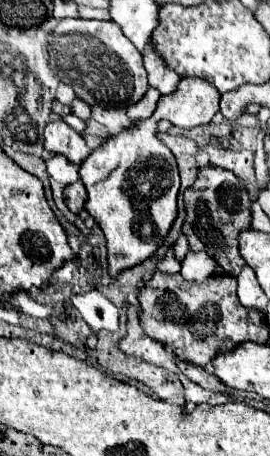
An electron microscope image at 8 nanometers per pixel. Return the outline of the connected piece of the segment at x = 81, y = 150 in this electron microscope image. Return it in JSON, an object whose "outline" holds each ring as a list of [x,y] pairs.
{"outline":[[[62,119],[50,121],[46,131],[46,141],[44,147],[52,153],[64,155],[68,161],[72,161],[74,165],[80,165],[88,155],[90,155],[90,147],[86,145],[84,137],[80,133],[76,133],[72,127],[68,127]]]}

